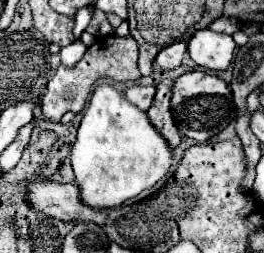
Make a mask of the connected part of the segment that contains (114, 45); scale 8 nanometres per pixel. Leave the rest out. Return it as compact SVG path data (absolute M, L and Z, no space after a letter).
M101 37L99 43L91 45L83 59L73 67L59 65L55 77L47 83L47 93L41 97L41 119L43 121L59 121L67 111L81 113L89 91L93 85L103 79L113 79L119 83L131 83L141 77L137 69L137 43L133 37Z

